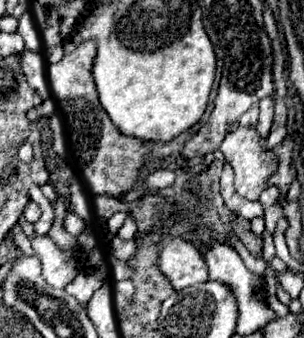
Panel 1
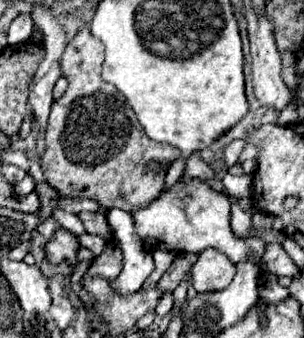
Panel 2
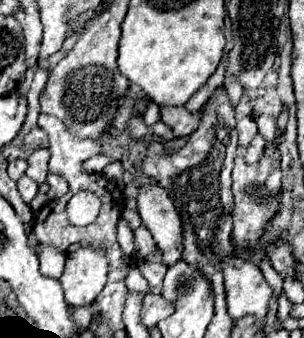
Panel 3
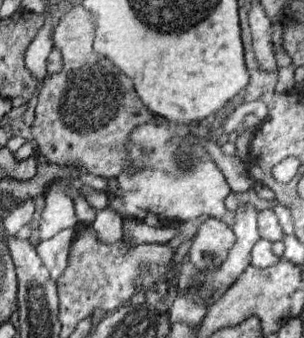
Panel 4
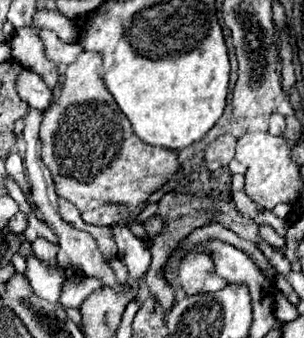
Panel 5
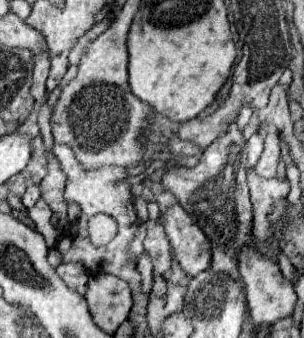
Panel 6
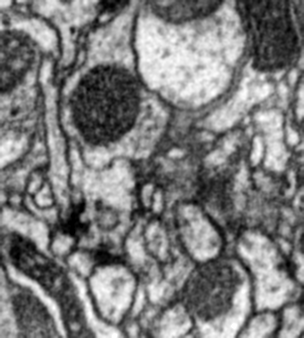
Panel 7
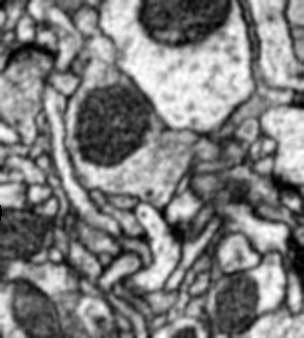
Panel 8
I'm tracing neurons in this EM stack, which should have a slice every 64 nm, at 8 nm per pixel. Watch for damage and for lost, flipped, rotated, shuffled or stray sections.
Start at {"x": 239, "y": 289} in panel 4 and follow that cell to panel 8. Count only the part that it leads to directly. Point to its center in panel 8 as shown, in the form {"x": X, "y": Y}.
{"x": 276, "y": 335}

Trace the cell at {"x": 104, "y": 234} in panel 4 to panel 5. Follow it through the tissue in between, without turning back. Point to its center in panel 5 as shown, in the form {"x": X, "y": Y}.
{"x": 74, "y": 292}

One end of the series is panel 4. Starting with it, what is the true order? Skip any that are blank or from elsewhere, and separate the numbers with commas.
4, 2, 8, 5, 1, 7, 6, 3

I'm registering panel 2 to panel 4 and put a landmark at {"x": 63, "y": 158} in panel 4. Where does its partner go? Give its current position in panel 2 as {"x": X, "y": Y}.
{"x": 68, "y": 189}

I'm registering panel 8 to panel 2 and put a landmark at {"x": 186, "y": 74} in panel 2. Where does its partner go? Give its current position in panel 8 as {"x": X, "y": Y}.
{"x": 196, "y": 61}

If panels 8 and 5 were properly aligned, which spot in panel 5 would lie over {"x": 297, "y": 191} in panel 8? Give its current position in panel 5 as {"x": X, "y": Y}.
{"x": 269, "y": 216}

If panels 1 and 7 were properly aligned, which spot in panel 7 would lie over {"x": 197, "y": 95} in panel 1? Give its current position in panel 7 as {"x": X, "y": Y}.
{"x": 228, "y": 69}

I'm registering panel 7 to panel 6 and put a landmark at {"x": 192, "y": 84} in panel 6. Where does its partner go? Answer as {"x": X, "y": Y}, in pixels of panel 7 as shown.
{"x": 200, "y": 74}

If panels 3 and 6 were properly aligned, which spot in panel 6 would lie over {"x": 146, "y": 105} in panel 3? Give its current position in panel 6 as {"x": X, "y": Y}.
{"x": 157, "y": 123}

